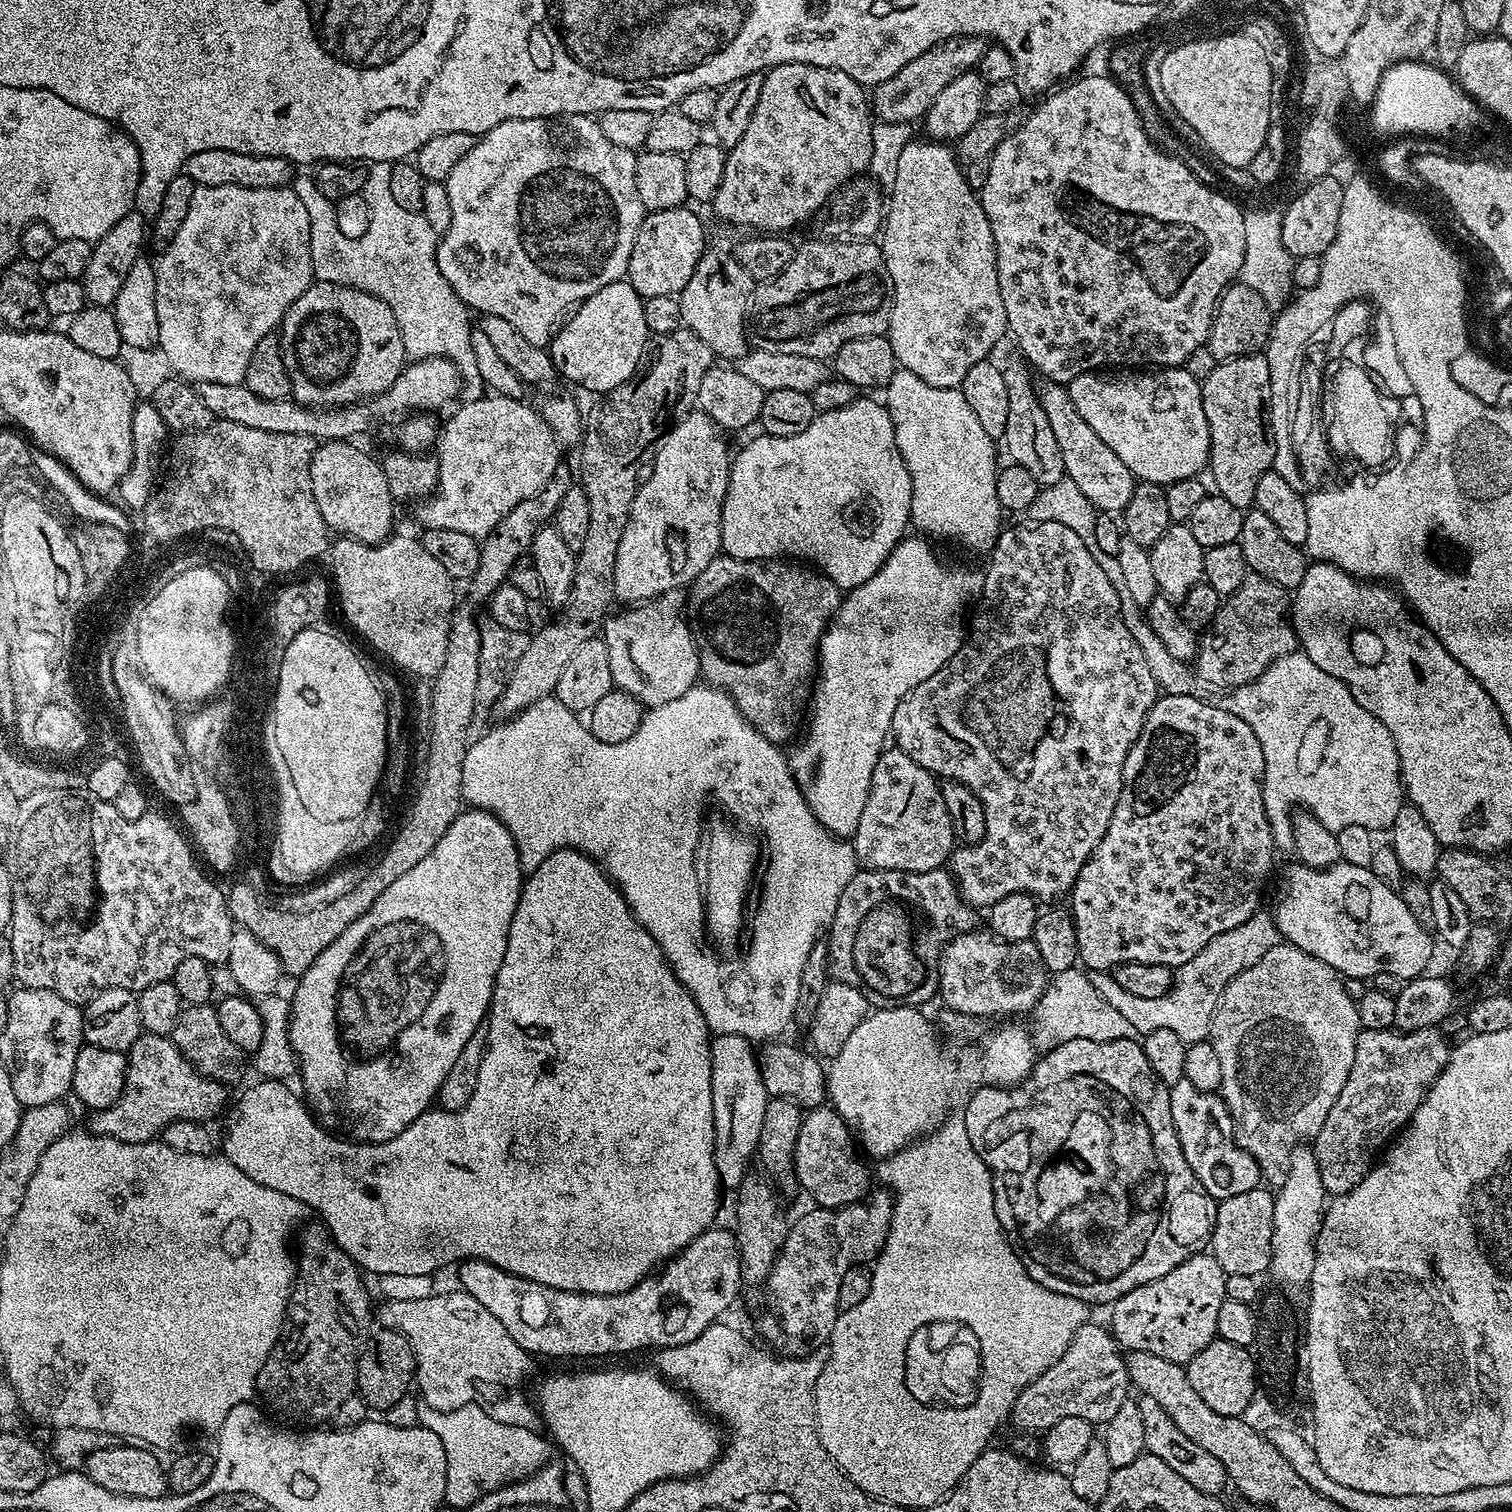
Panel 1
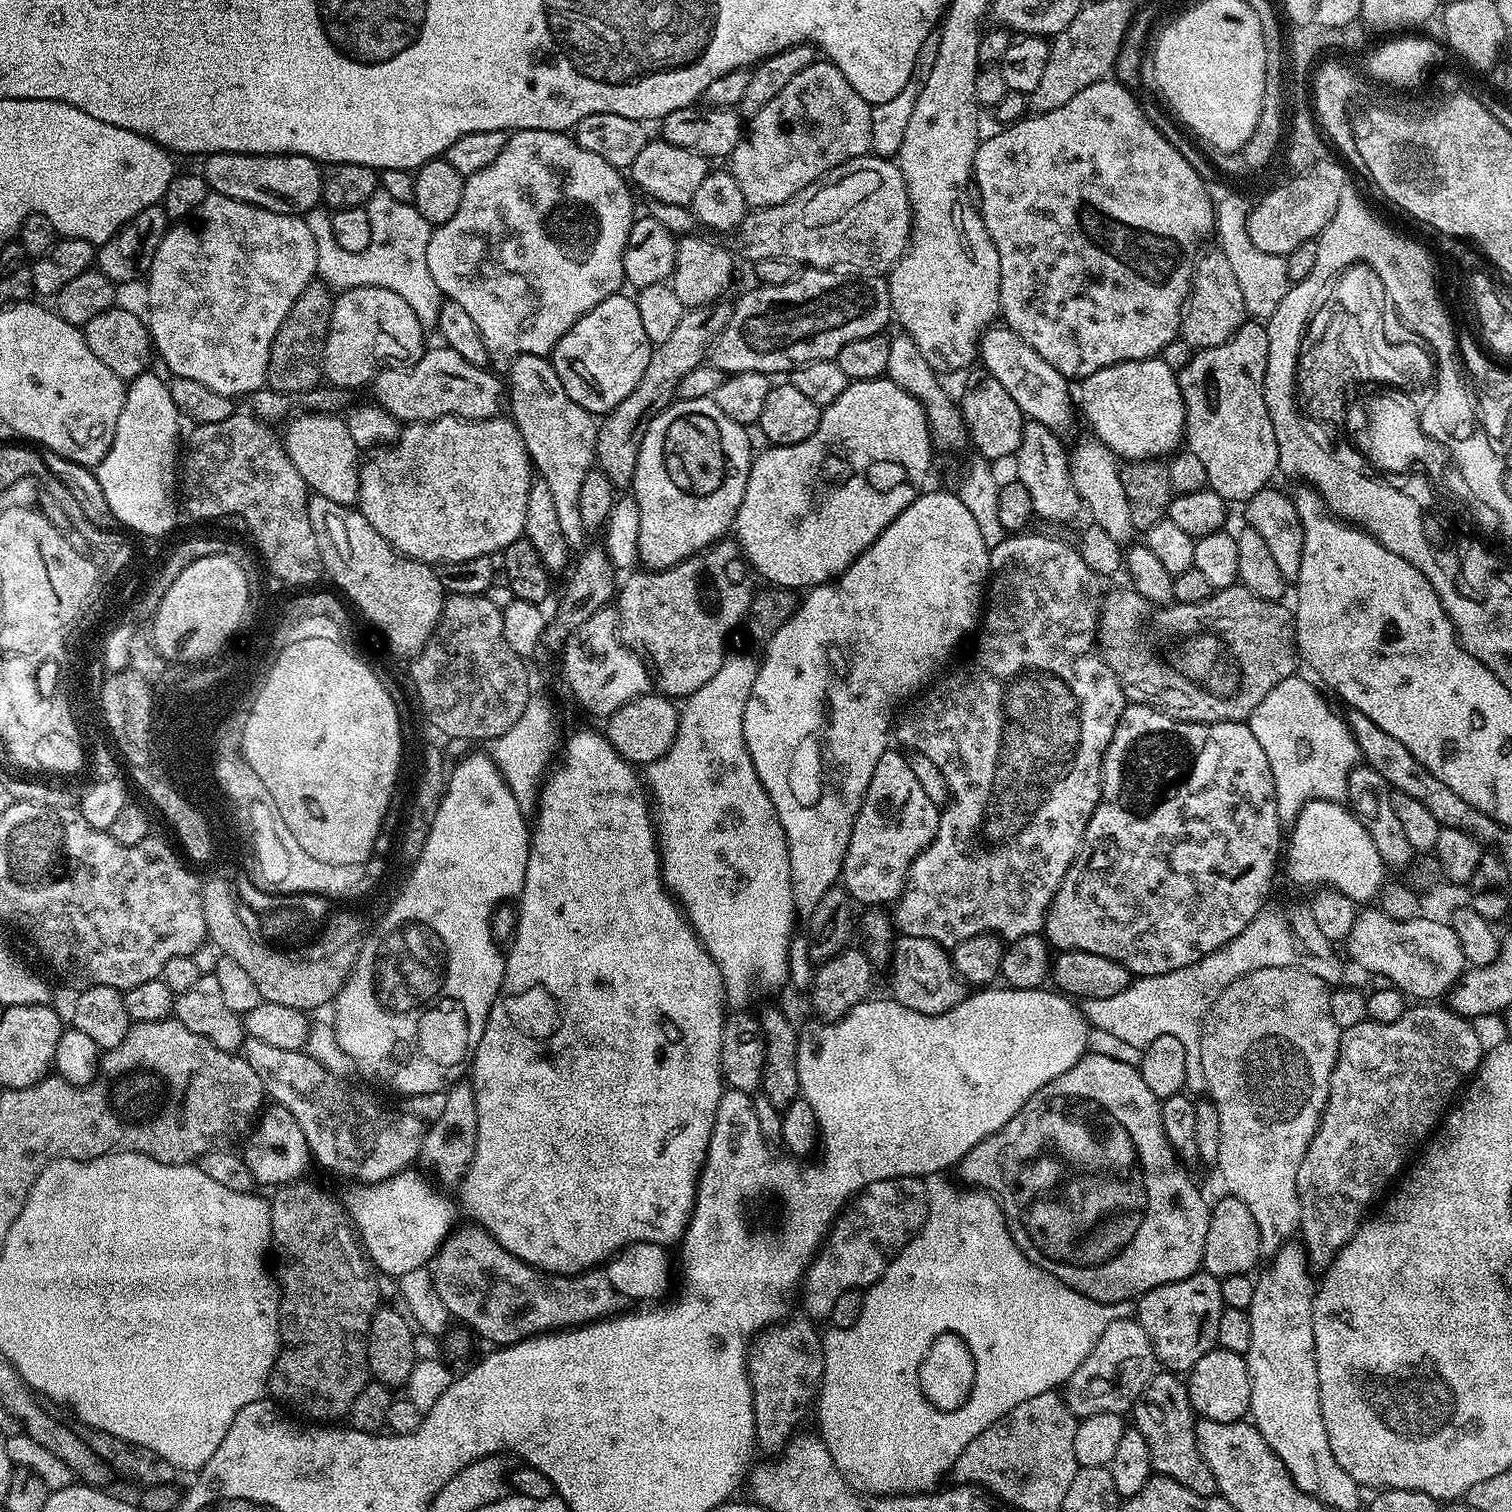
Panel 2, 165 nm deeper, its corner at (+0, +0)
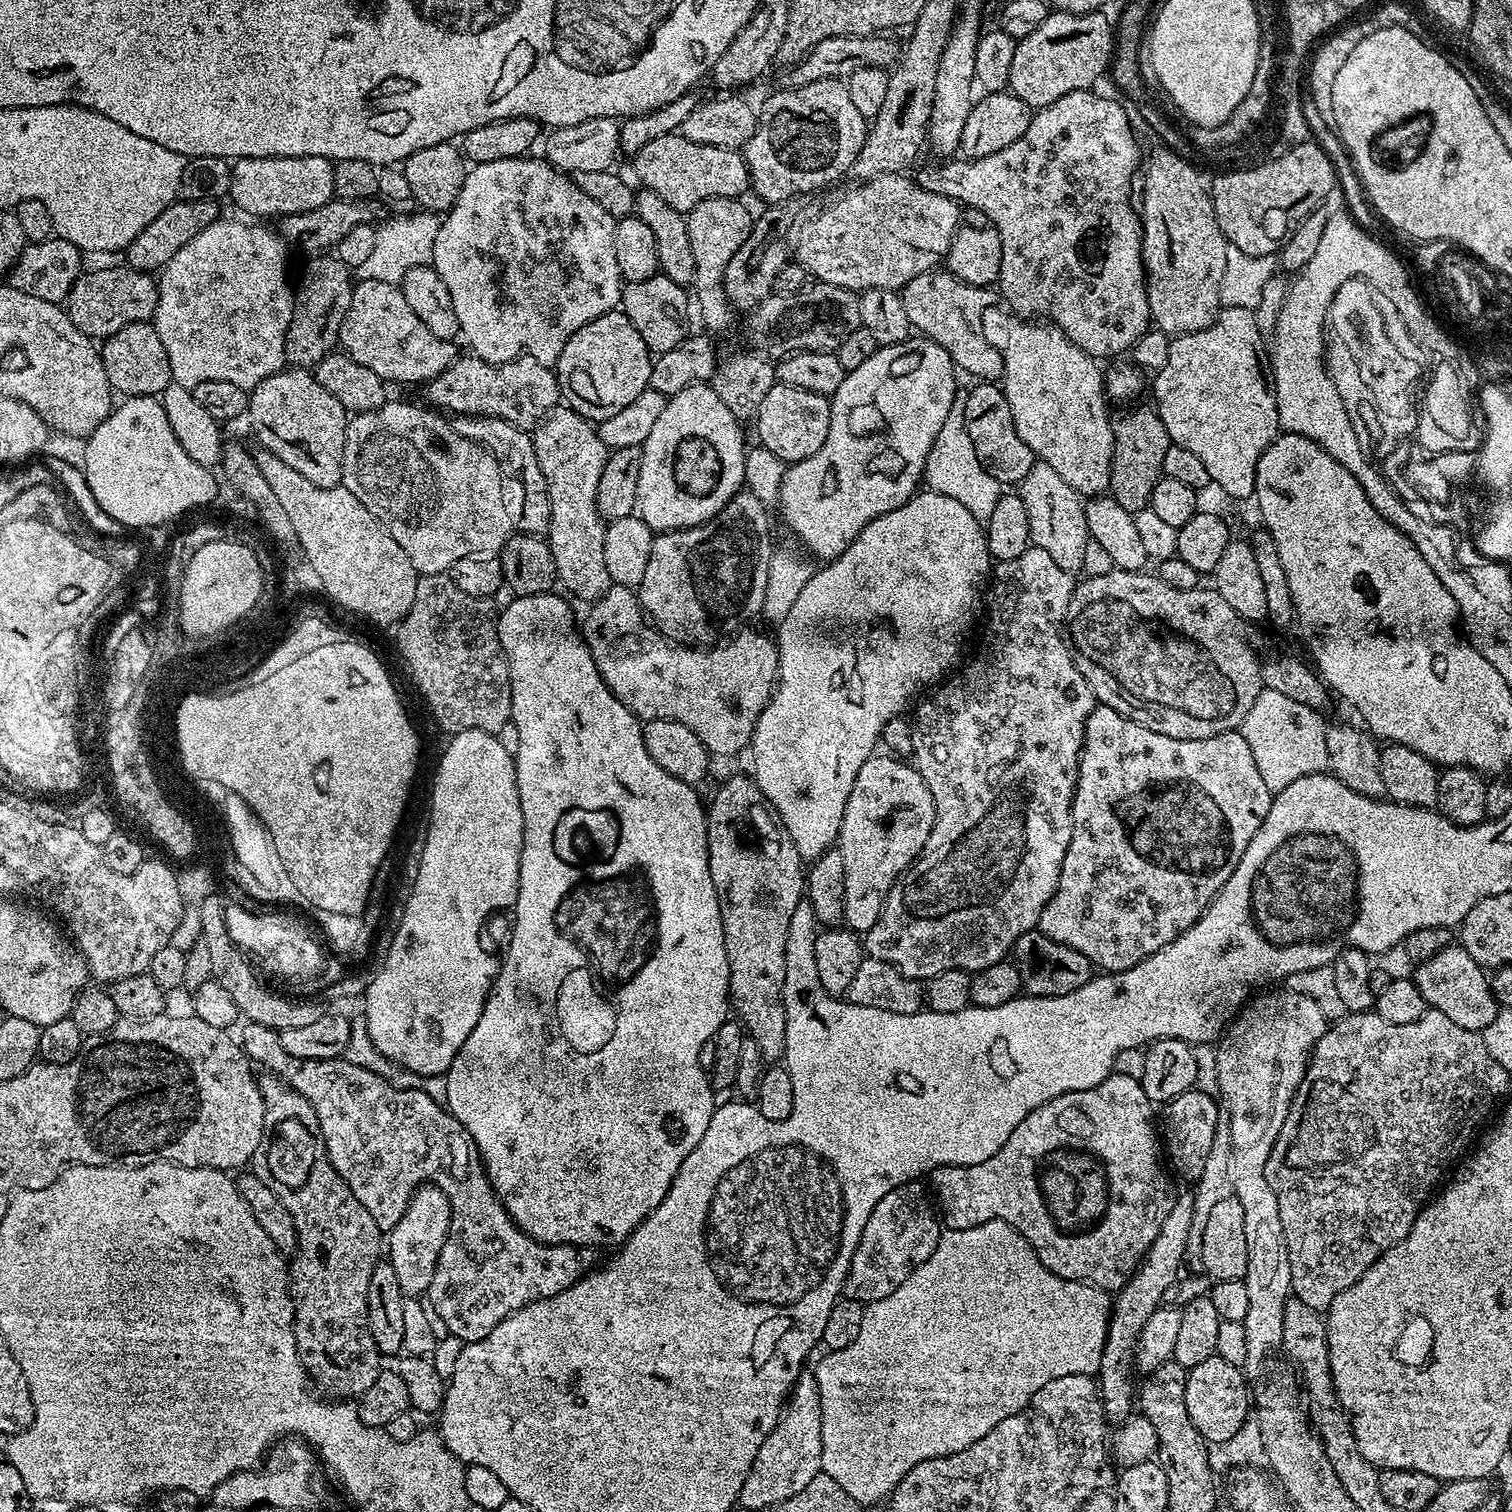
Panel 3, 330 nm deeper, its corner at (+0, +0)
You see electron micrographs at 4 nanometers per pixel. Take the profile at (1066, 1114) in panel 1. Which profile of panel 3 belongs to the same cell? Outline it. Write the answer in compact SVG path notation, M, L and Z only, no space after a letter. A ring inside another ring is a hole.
M1115 1071L1090 1090L1067 1092L1038 1106L1033 1112L1026 1114L1026 1118L1022 1118L1022 1122L1018 1122L1018 1126L1014 1126L1010 1138L1006 1138L1006 1142L998 1150L998 1154L986 1158L986 1162L947 1164L930 1173L933 1188L931 1191L934 1193L935 1203L942 1213L943 1227L948 1230L966 1230L978 1226L982 1222L1001 1220L1016 1232L1021 1232L1026 1238L1026 1242L1030 1242L1030 1246L1038 1254L1042 1266L1046 1266L1054 1274L1067 1280L1083 1280L1084 1283L1095 1284L1097 1288L1102 1288L1109 1294L1115 1293L1127 1283L1133 1272L1139 1267L1140 1261L1150 1250L1151 1243L1154 1242L1154 1238L1158 1237L1158 1232L1162 1228L1162 1222L1171 1212L1174 1199L1174 1191L1172 1192L1171 1186L1168 1185L1168 1176L1164 1173L1163 1166L1160 1165L1162 1148L1158 1143L1157 1125L1156 1128L1152 1125L1152 1111L1154 1111L1154 1105L1151 1100L1146 1098L1146 1090L1142 1090L1139 1080L1126 1078L1126 1074L1118 1074Z

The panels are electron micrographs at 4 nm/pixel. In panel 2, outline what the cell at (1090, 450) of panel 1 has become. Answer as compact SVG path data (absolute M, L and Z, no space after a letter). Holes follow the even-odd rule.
M993 326L987 328L980 338L979 363L983 371L988 372L994 378L998 378L999 384L1006 389L1006 394L1018 402L1020 409L1024 411L1028 420L1042 422L1051 432L1065 434L1072 428L1072 419L1078 416L1074 407L1074 392L1070 389L1070 382L1034 346L1026 346L1018 334L1007 326Z

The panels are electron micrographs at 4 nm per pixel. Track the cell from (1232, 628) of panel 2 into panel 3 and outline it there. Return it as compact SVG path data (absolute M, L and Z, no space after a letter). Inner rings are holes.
M1113 570L1110 574L1081 579L1081 584L1079 581L1073 587L1066 617L1066 636L1070 641L1070 648L1074 653L1078 670L1086 678L1092 695L1099 703L1118 710L1118 714L1122 714L1128 720L1138 722L1142 726L1146 726L1158 734L1166 734L1170 738L1201 740L1210 738L1214 734L1239 729L1246 714L1250 714L1250 706L1254 706L1258 694L1265 689L1264 679L1260 673L1262 660L1261 657L1256 657L1256 652L1252 649L1252 640L1248 637L1249 621L1238 615L1226 602L1226 598L1219 596L1211 587L1201 586L1194 590L1174 590L1174 586L1166 586L1166 582L1162 582L1159 575L1147 576L1146 573L1147 571L1144 570L1138 572Z

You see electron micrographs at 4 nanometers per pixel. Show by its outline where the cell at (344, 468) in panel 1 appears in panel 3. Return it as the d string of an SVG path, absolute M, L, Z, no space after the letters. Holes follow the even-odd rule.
M291 366L251 389L246 413L259 447L282 458L286 466L298 470L298 474L314 482L314 486L323 488L335 488L342 481L342 450L349 419L342 402L338 402L311 371Z

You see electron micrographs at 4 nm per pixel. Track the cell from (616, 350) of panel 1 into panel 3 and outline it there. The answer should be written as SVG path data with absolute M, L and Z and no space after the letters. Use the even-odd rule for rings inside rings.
M623 310L602 314L586 322L562 346L554 371L563 403L586 420L599 422L610 418L649 388L653 359L646 342L642 342L642 334L634 330L634 322L626 318Z

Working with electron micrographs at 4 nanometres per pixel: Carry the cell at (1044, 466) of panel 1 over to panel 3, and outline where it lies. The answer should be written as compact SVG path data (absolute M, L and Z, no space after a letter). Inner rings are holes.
M1033 462L1030 466L1030 474L1026 474L1026 478L1021 480L1018 485L1018 495L1022 498L1022 502L1026 502L1026 514L1030 518L1032 544L1044 550L1046 554L1050 554L1050 558L1054 558L1054 562L1062 570L1073 574L1079 573L1082 569L1082 553L1086 551L1086 542L1090 539L1084 514L1085 501L1080 493L1074 491L1066 482L1062 482L1061 476L1052 467Z

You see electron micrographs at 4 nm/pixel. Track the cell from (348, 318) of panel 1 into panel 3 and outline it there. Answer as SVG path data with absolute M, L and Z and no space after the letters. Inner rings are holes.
M361 280L353 287L350 298L350 310L340 327L339 347L354 362L361 366L366 366L369 370L374 370L385 382L397 380L400 384L420 384L427 385L442 370L446 370L458 355L457 346L451 340L434 338L430 330L426 330L424 323L418 319L418 314L410 310L410 305L406 302L403 291L397 285L390 282L378 282L377 280Z

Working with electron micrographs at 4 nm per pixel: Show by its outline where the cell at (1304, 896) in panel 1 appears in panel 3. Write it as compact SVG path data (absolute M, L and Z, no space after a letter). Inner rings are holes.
M1449 946L1434 954L1429 960L1415 965L1414 979L1429 1009L1446 1014L1450 1022L1462 1026L1462 1030L1481 1033L1494 1020L1498 1005L1492 993L1490 976L1462 946Z

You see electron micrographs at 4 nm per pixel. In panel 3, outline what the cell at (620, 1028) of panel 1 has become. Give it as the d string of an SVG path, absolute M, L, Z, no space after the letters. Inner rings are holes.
M545 594L542 596L517 596L499 613L500 621L500 641L504 656L508 659L508 669L510 670L510 682L512 683L512 719L510 723L518 730L518 746L514 753L516 761L516 785L518 786L518 798L520 799L520 809L522 810L522 826L524 827L524 841L522 842L522 858L520 859L520 877L518 878L518 898L514 905L516 912L516 921L512 924L512 937L508 940L508 953L504 960L499 961L498 971L496 973L496 982L492 985L482 1014L470 1030L470 1038L462 1042L462 1050L454 1058L454 1062L448 1067L446 1075L443 1077L444 1096L446 1107L460 1125L467 1130L476 1148L480 1151L480 1158L484 1162L484 1170L488 1173L488 1181L491 1182L496 1196L502 1203L504 1209L510 1214L512 1221L520 1227L526 1235L534 1238L543 1244L574 1244L581 1249L604 1248L607 1244L623 1245L628 1235L651 1214L656 1207L666 1198L682 1162L702 1142L702 1134L706 1134L706 1126L710 1126L710 1118L714 1111L712 1104L712 1095L714 1089L710 1083L709 1073L700 1065L700 1055L705 1055L710 1041L724 1021L730 1016L730 1001L728 999L728 979L730 970L728 969L728 959L726 958L726 946L724 945L724 927L722 926L722 914L720 913L720 903L714 890L714 878L710 878L710 866L708 865L708 821L706 819L705 801L700 801L700 796L696 793L697 789L693 785L679 780L672 776L650 754L644 745L644 729L641 721L631 710L602 682L598 670L594 666L594 660L590 658L590 650L586 646L581 629L578 627L578 616L572 613L572 608L563 600L563 595Z

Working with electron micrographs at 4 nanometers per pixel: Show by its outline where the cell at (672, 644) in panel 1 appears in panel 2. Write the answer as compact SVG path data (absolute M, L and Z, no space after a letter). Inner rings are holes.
M732 538L718 540L703 548L697 556L669 568L632 570L623 577L614 600L619 638L648 668L651 683L655 687L657 684L663 695L669 698L693 696L710 682L710 678L714 678L714 674L718 674L729 647L728 635L732 628L739 624L741 627L751 609L754 595L751 579L748 562L740 551L740 545Z

